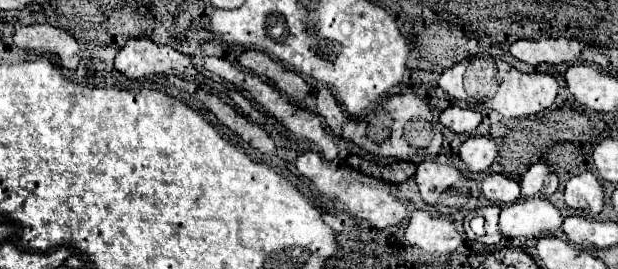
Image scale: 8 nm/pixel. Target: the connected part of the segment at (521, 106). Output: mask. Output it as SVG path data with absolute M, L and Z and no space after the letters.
M499 63L499 87L497 87L495 95L491 95L491 99L487 99L487 103L483 103L483 109L493 109L493 111L501 113L503 117L533 115L533 113L539 113L539 111L551 107L557 97L557 91L559 91L559 83L549 73L527 75L507 63Z

